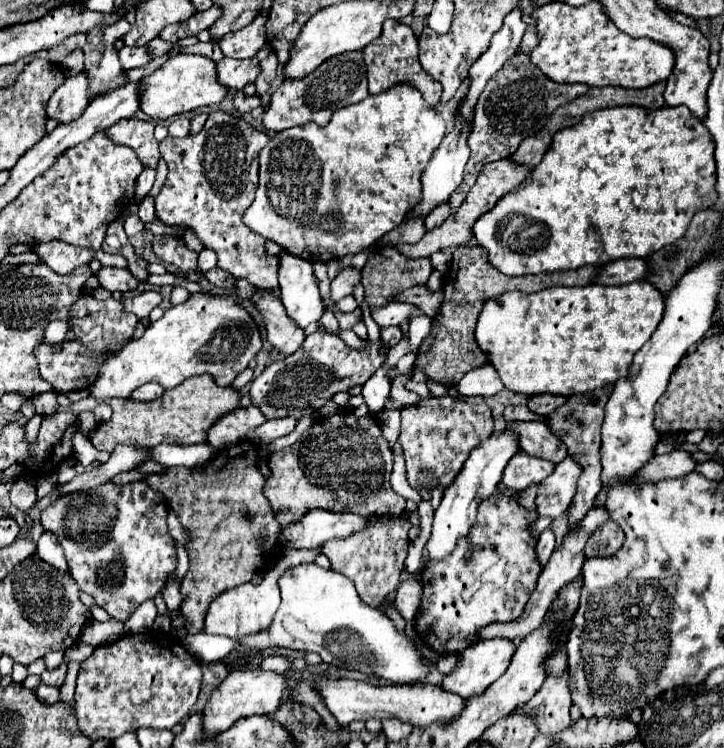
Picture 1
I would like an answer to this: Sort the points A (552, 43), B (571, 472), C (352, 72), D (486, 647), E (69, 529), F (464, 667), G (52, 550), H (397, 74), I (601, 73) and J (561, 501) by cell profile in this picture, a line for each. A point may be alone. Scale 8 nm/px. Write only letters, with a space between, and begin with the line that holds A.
A I
B J
C
D F
E
G
H

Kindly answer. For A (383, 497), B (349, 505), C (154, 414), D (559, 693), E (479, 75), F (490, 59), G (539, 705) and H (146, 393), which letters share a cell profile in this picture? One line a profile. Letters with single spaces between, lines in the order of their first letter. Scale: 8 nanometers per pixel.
A B
C
D G
E F
H

